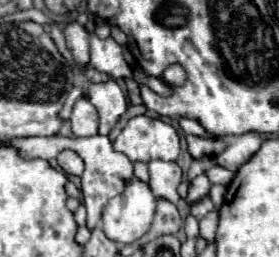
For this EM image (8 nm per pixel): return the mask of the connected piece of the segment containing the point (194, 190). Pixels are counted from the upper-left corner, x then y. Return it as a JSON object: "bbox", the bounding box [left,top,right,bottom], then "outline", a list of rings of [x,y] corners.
{"bbox":[185,174,211,202],"outline":[[[201,174],[201,176],[197,176],[197,178],[193,178],[189,182],[189,192],[187,192],[185,200],[187,202],[199,202],[199,200],[207,198],[209,196],[209,188],[211,188],[211,184],[209,184],[207,176]]]}

